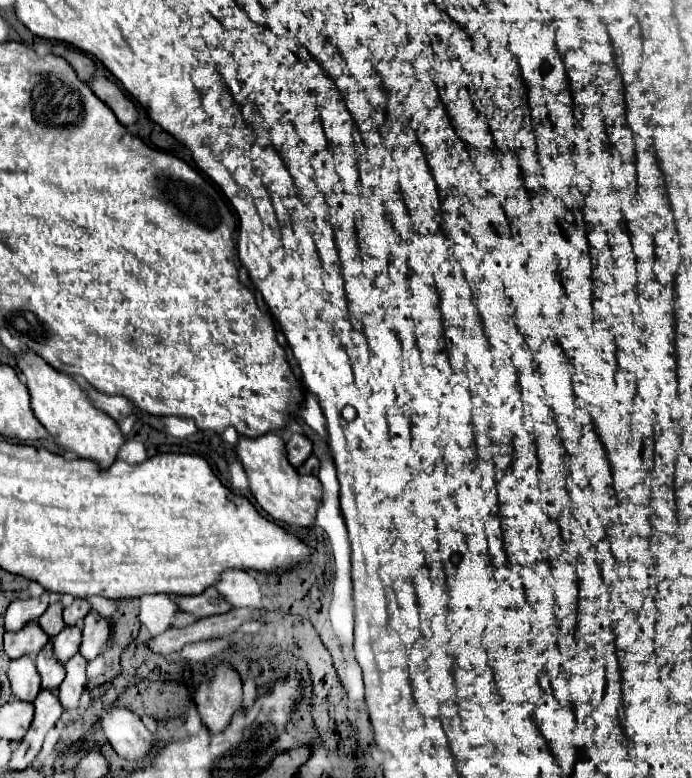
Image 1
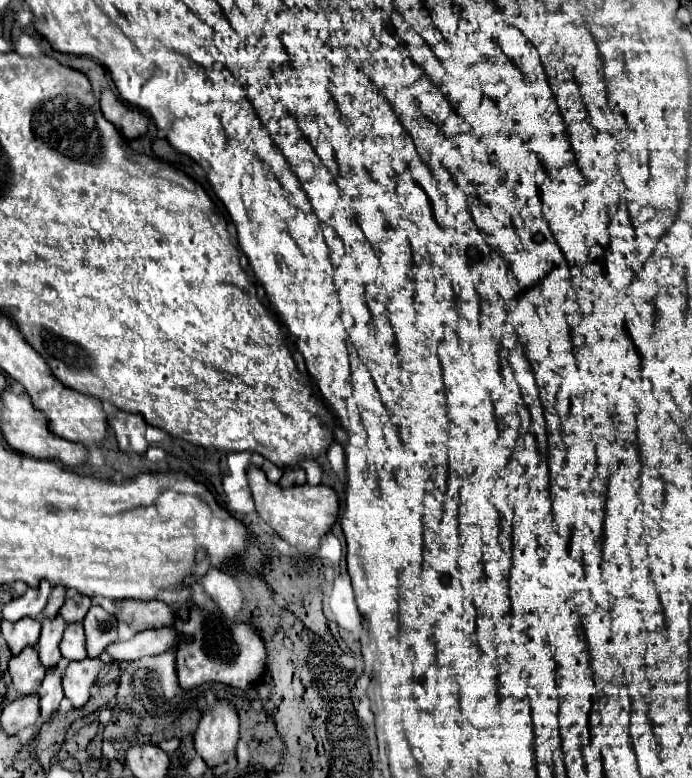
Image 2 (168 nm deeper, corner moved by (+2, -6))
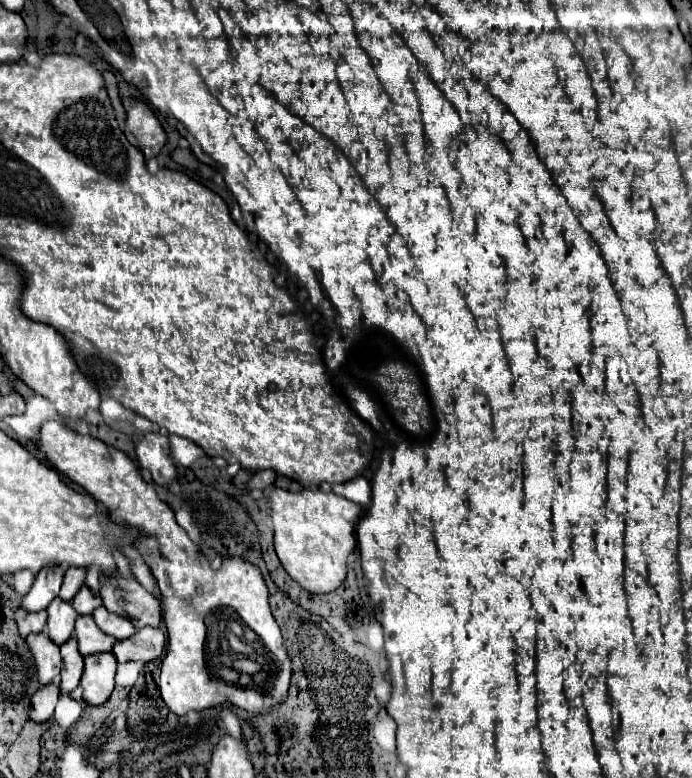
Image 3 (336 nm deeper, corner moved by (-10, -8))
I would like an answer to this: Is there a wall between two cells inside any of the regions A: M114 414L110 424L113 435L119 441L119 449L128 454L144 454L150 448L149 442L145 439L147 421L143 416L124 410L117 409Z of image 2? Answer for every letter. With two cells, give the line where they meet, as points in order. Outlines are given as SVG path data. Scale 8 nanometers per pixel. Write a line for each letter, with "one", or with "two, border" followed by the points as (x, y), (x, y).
A: one

